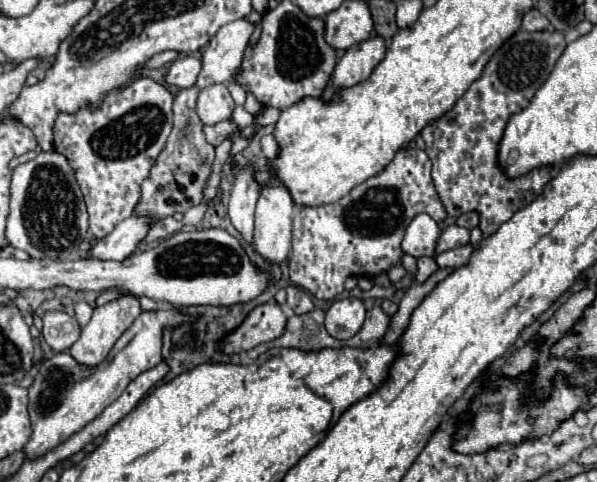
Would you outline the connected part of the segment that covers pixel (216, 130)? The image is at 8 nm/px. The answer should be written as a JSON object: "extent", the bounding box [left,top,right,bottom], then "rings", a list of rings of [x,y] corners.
{"extent":[204,121,236,147],"rings":[[[222,121],[222,123],[216,123],[216,125],[204,127],[206,141],[210,141],[210,143],[216,147],[216,145],[220,145],[224,139],[228,139],[234,129],[236,129],[234,121]]]}

